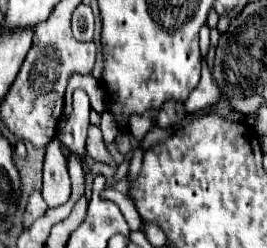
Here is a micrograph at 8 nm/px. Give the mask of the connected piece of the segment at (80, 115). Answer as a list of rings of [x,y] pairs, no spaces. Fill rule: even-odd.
[[[80,89],[74,93],[74,103],[72,103],[72,113],[66,117],[62,131],[58,133],[60,141],[64,143],[64,147],[68,149],[70,155],[76,155],[80,159],[84,177],[88,173],[88,165],[86,165],[86,147],[84,147],[84,139],[86,139],[86,131],[88,131],[88,113],[90,113],[90,103],[88,103],[88,95]]]

